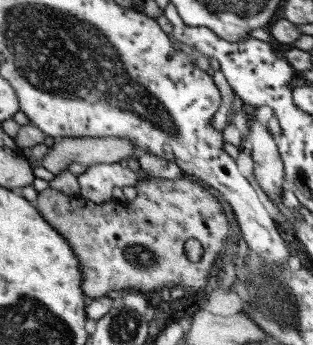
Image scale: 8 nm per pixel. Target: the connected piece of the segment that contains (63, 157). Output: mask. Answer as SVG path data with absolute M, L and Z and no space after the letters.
M102 136L102 138L60 138L42 158L42 166L54 176L66 170L70 162L80 166L90 164L112 164L126 160L130 156L138 156L138 150L130 140Z

